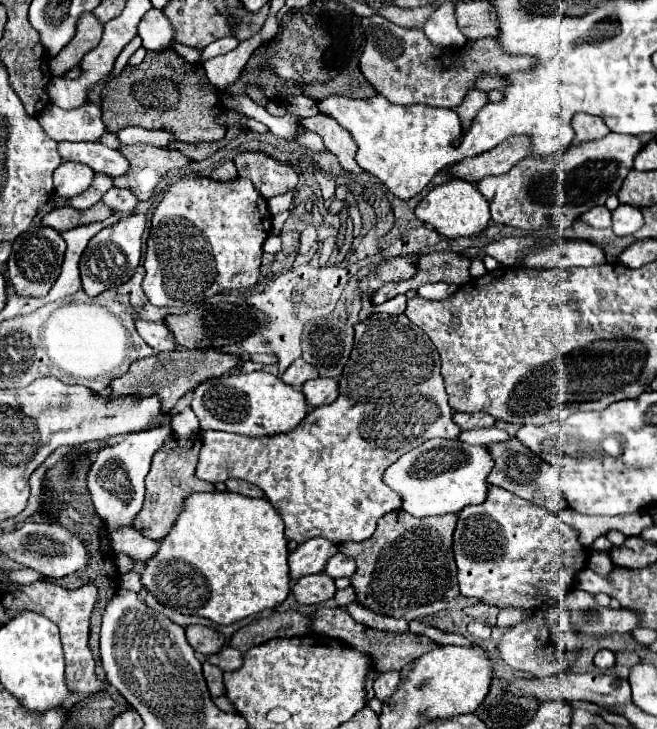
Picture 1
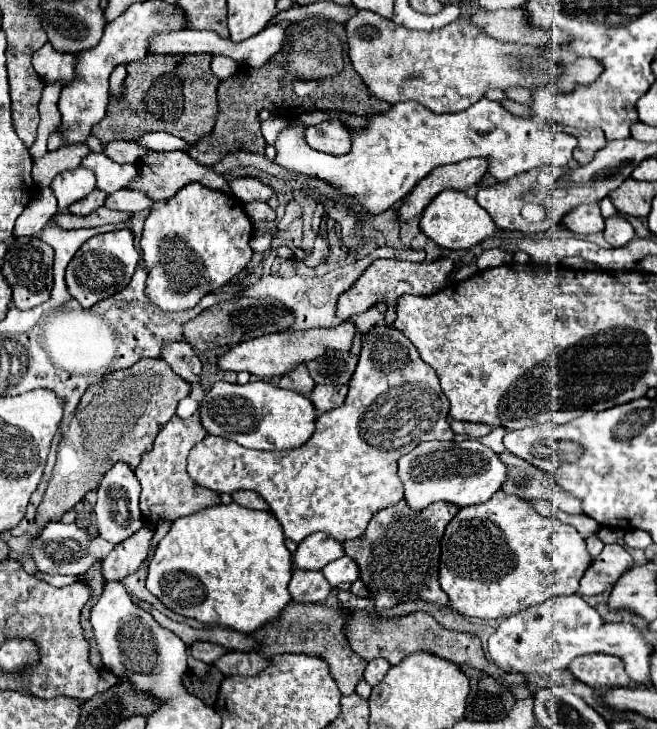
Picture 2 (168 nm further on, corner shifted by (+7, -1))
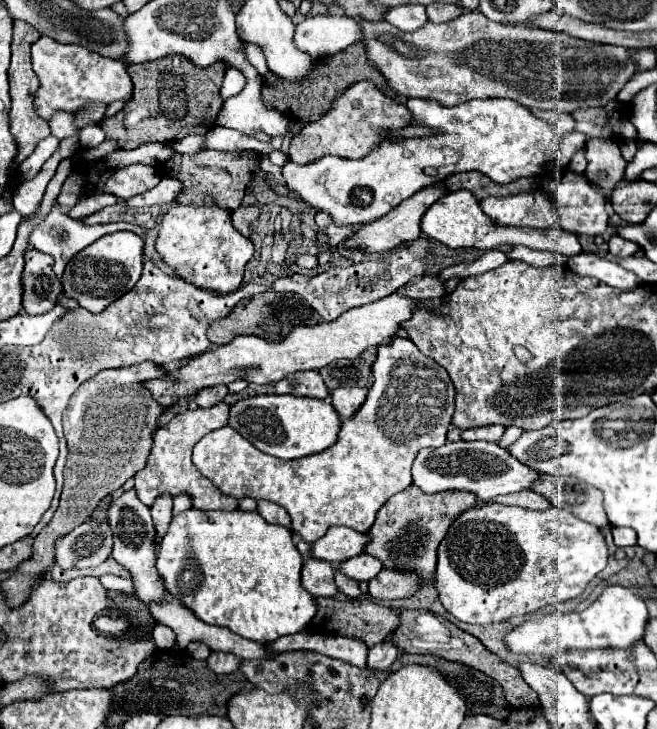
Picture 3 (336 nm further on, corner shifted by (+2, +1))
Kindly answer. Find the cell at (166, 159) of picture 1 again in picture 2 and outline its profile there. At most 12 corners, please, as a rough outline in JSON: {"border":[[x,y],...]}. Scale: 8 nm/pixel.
{"border":[[183,151],[149,153],[133,189],[167,201],[189,183],[231,191]]}

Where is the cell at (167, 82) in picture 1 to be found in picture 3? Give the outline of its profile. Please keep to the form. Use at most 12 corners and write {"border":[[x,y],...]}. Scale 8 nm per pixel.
{"border":[[128,65],[130,103],[100,121],[120,149],[206,135],[226,65]]}

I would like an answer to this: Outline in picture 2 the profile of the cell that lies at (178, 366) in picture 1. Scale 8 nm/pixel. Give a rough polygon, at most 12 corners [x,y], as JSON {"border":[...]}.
{"border":[[163,359],[113,371],[59,443],[37,533],[117,461],[137,469],[191,385]]}

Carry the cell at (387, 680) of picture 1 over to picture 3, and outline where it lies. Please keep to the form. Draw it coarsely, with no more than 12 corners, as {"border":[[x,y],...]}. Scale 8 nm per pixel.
{"border":[[382,641],[368,651],[368,667],[380,677],[390,673],[398,657],[392,643]]}

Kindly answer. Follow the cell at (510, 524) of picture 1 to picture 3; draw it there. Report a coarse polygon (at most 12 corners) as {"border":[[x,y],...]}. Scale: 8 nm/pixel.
{"border":[[476,503],[436,589],[486,625],[580,597],[606,567],[564,509]]}

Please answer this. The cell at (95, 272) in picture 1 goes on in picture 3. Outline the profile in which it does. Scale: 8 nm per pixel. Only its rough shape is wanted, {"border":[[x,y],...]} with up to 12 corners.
{"border":[[118,231],[64,271],[64,297],[92,313],[142,273],[142,237]]}

